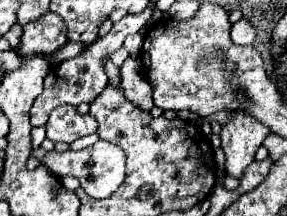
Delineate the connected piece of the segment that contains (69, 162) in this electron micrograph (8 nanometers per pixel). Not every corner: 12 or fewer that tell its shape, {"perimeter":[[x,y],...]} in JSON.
{"perimeter":[[97,141],[81,151],[31,151],[55,177],[73,175],[103,199],[125,179],[123,149]]}

